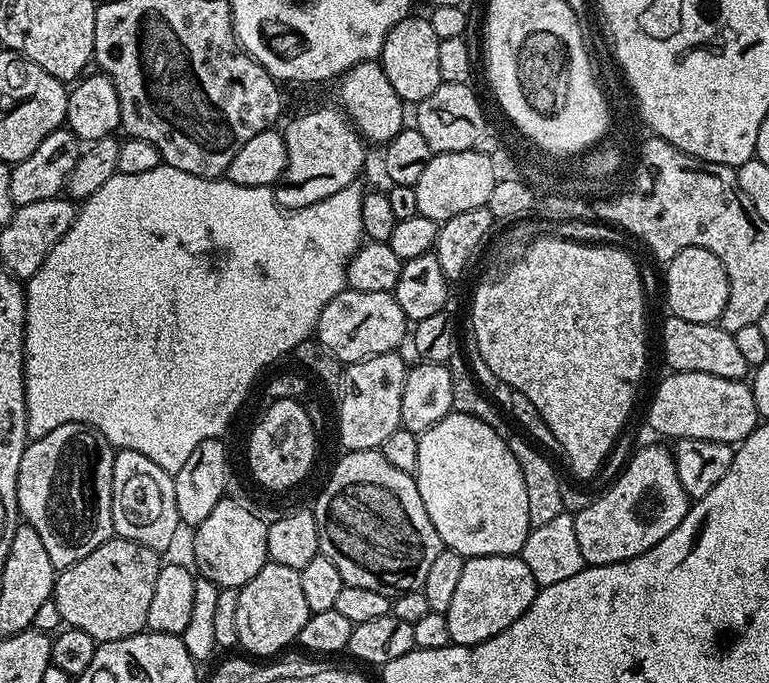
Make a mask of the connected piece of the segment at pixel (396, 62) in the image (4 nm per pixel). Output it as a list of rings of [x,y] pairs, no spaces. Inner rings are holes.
[[[409,14],[398,22],[386,34],[386,42],[382,46],[378,57],[380,69],[386,74],[386,79],[390,81],[390,86],[394,86],[394,94],[404,101],[405,105],[415,106],[421,104],[438,86],[442,83],[442,73],[438,70],[438,46],[440,39],[438,34],[434,34],[427,15]]]

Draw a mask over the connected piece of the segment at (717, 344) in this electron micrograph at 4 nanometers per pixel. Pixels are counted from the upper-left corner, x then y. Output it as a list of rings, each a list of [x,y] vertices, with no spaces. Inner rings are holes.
[[[671,314],[665,315],[664,325],[660,328],[660,348],[664,351],[664,360],[669,364],[672,372],[693,372],[694,374],[714,374],[718,378],[744,380],[749,375],[750,366],[746,357],[741,354],[734,343],[734,335],[720,327],[719,323],[686,322],[686,318],[678,318]]]

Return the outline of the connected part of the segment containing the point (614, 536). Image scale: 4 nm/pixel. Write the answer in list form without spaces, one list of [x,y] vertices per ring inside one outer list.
[[[656,444],[638,449],[633,454],[632,461],[625,466],[624,473],[617,478],[616,485],[609,492],[602,493],[593,504],[586,505],[580,513],[575,513],[574,530],[578,534],[578,546],[582,550],[585,565],[617,564],[650,550],[658,542],[662,542],[662,538],[666,538],[666,534],[670,534],[670,530],[674,530],[678,522],[682,522],[689,507],[690,497],[678,478],[675,455]]]

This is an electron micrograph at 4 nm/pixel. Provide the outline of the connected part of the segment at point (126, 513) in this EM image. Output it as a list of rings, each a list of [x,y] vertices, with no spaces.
[[[119,449],[112,458],[112,530],[119,539],[138,542],[147,548],[153,548],[158,554],[163,548],[172,544],[176,531],[181,531],[182,525],[178,514],[178,501],[174,499],[173,473],[162,470],[158,462],[150,462],[146,454],[138,450]]]

